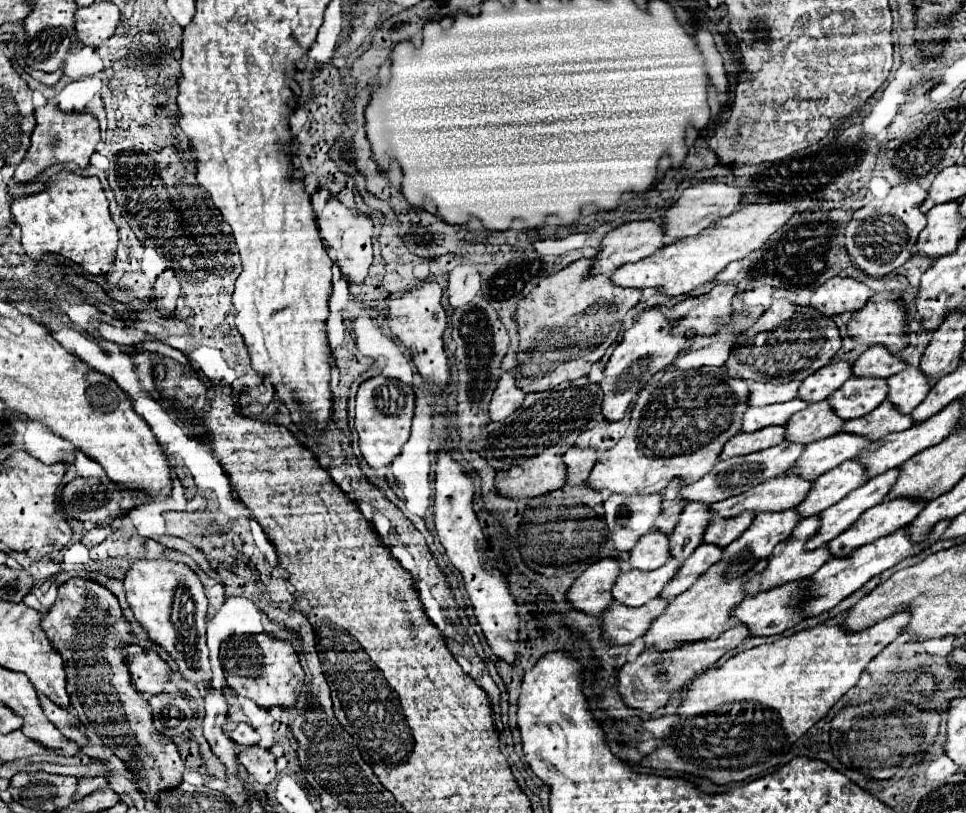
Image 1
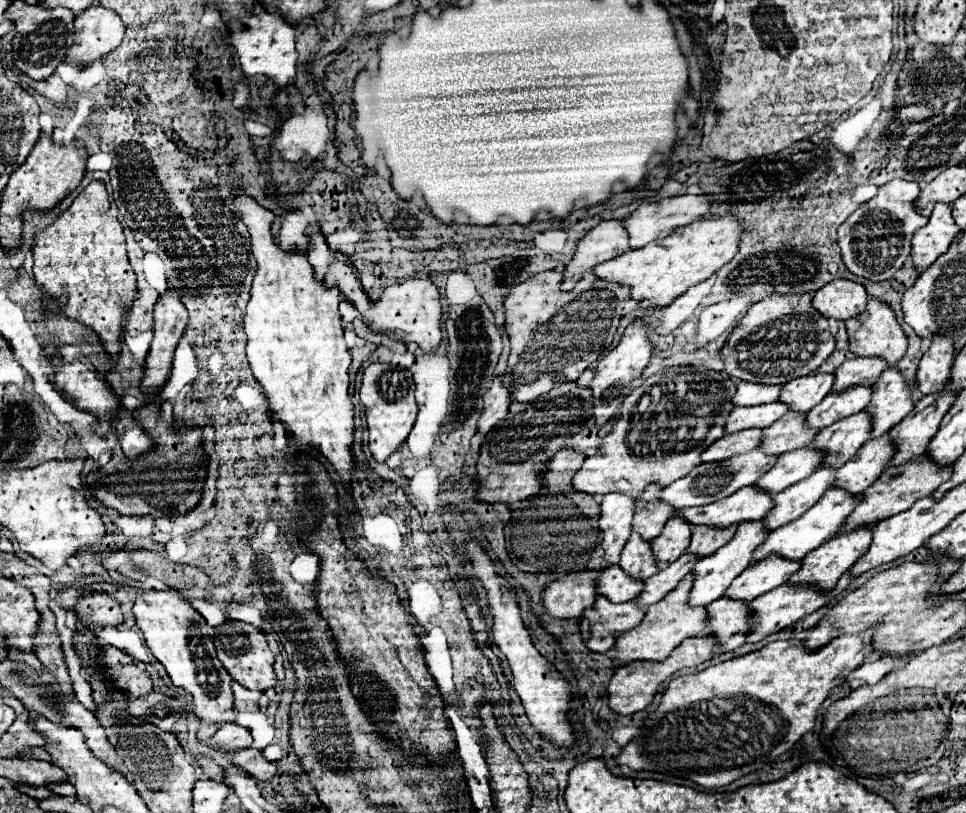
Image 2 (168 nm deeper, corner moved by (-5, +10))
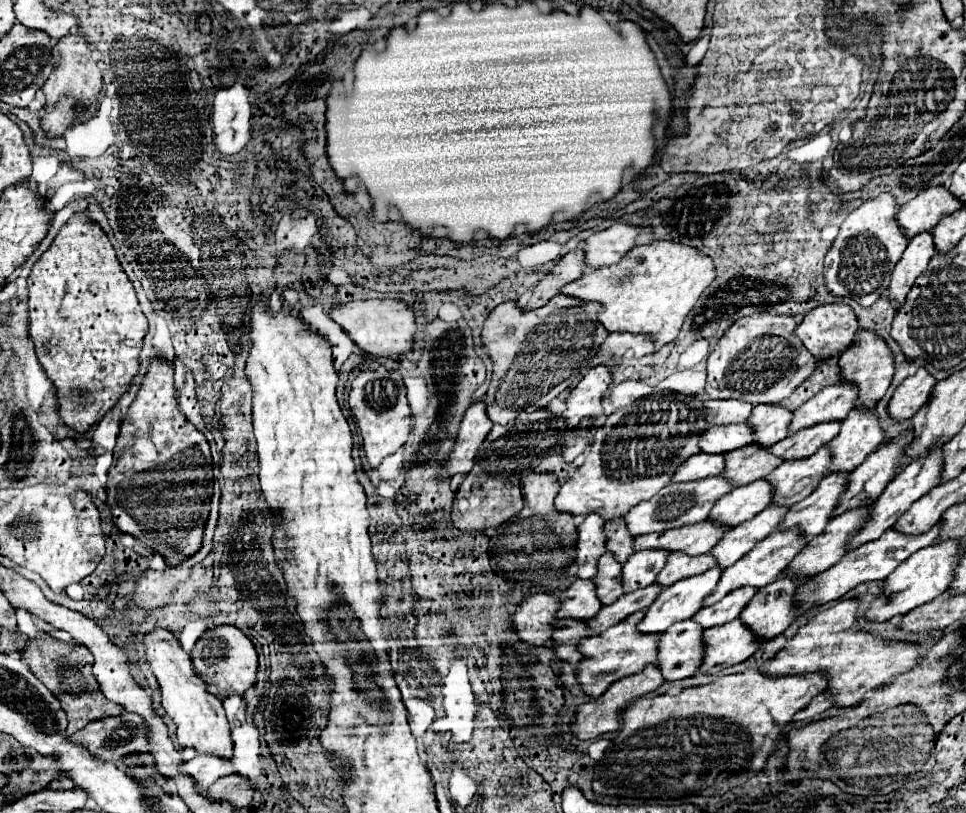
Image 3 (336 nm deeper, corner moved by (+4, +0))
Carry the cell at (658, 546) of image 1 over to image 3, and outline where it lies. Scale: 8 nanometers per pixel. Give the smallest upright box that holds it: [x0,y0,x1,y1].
[595,555,623,605]

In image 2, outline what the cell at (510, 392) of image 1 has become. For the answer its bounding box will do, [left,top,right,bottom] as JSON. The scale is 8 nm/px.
[478,377,510,433]

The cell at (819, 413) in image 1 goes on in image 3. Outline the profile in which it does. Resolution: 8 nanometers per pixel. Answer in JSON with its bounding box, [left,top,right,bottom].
[723,443,783,487]

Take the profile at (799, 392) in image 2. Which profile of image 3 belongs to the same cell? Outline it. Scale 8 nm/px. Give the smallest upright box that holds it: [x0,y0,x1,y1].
[749,405,793,447]

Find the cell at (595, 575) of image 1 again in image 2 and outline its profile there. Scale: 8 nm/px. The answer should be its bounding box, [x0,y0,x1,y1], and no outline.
[542,571,598,619]

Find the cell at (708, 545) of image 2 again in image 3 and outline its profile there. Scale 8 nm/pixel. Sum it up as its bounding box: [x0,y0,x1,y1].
[657,551,715,587]

